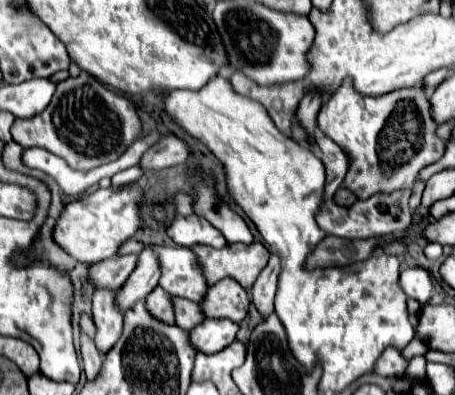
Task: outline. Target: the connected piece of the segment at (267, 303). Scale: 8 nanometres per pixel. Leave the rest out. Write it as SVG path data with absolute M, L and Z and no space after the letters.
M273 252L269 258L269 264L265 266L265 270L261 272L261 276L257 278L257 282L251 290L253 302L255 302L255 306L263 318L273 312L273 300L275 300L275 288L277 288L279 272L281 272L281 258L279 258L279 254Z

